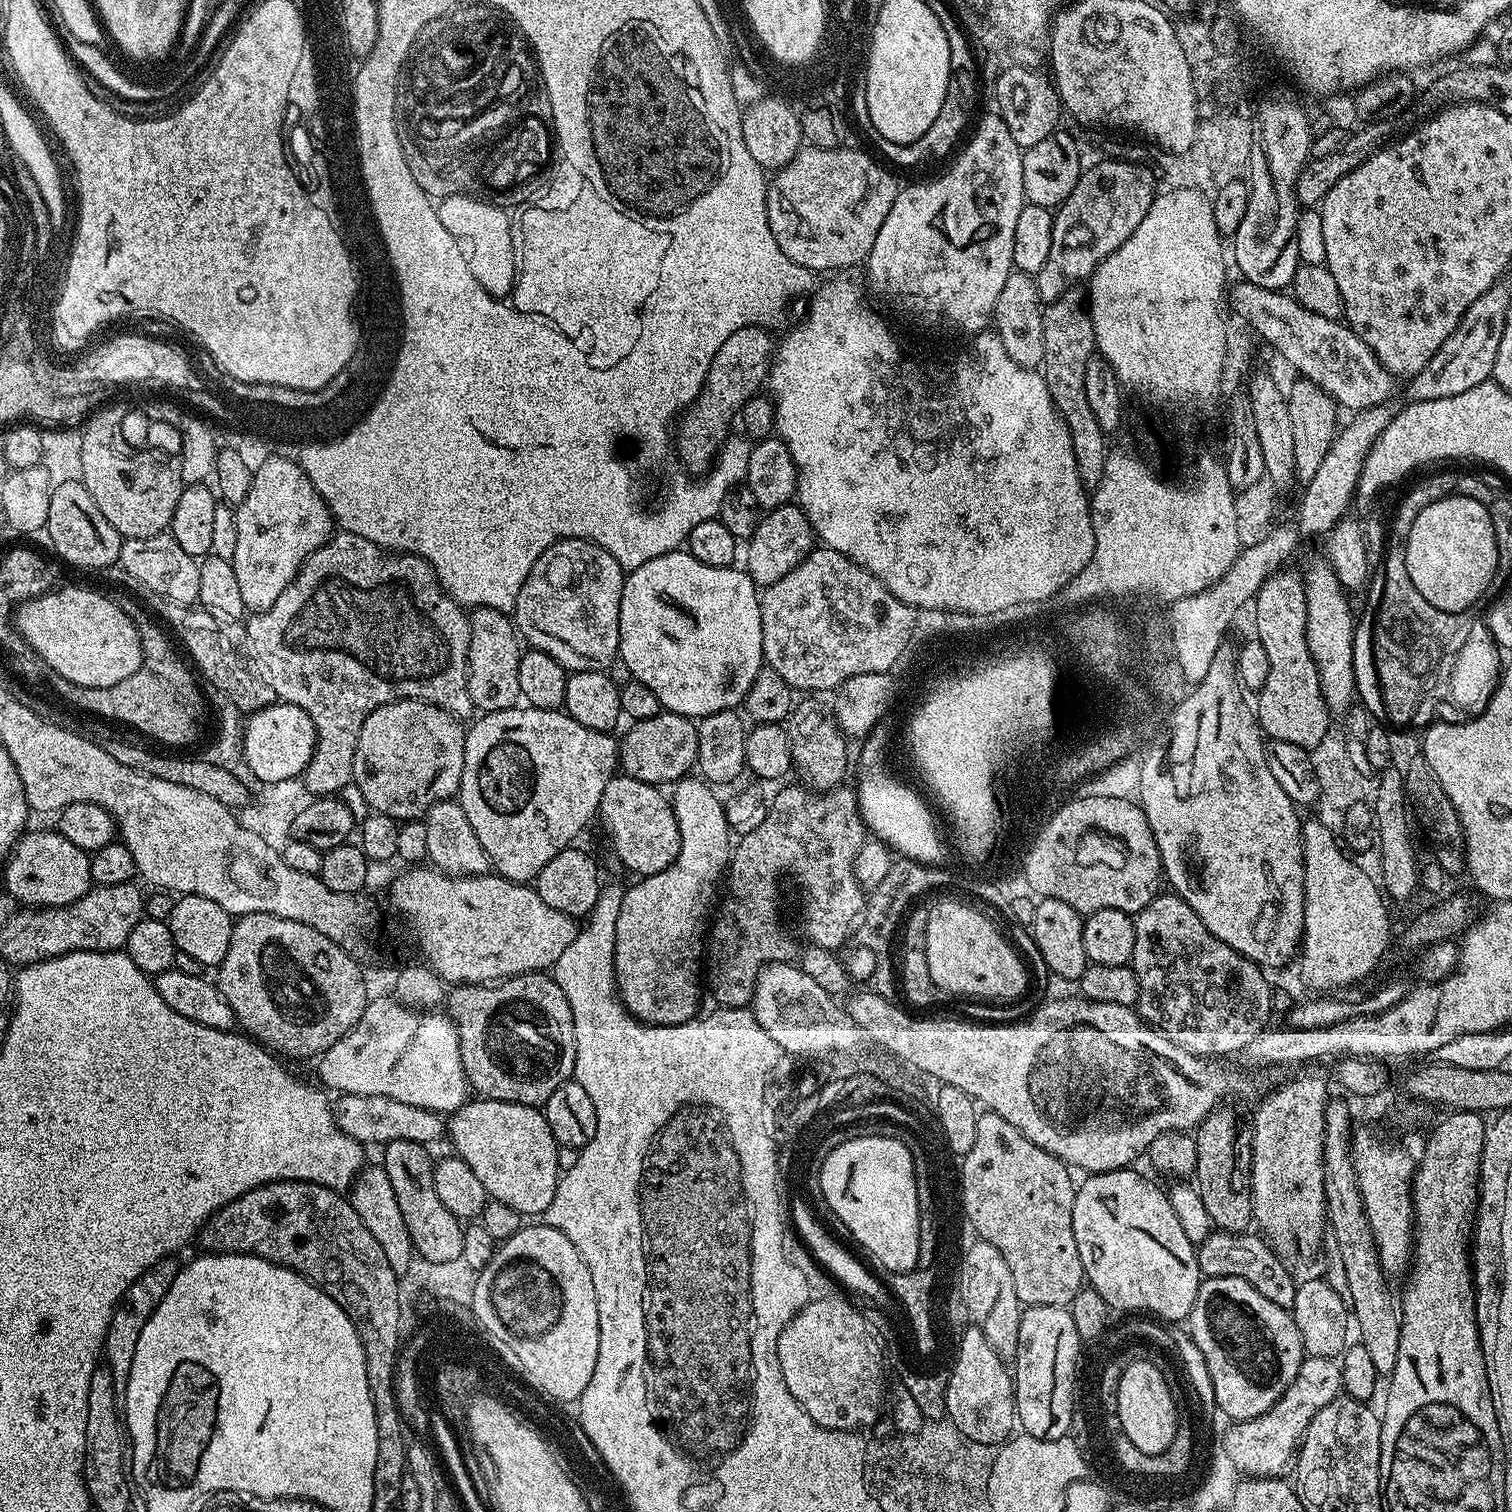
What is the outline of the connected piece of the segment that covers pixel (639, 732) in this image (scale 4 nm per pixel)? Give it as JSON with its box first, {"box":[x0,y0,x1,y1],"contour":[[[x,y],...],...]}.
{"box":[620,711,698,786],"contour":[[[661,711],[646,720],[635,721],[620,740],[620,766],[625,775],[648,784],[665,786],[683,779],[696,763],[698,734],[697,723],[691,718]]]}

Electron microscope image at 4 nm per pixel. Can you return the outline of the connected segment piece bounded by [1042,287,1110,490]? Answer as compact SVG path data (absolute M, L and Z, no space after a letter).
M1079 287L1068 289L1057 300L1051 301L1044 308L1042 318L1042 350L1044 363L1042 375L1050 390L1050 398L1064 419L1066 430L1070 430L1070 442L1074 446L1074 462L1078 462L1078 474L1082 478L1085 489L1091 490L1102 482L1106 458L1110 445L1106 441L1106 433L1098 426L1094 413L1086 399L1086 362L1094 359L1096 339L1092 329L1092 318L1086 296L1080 293Z

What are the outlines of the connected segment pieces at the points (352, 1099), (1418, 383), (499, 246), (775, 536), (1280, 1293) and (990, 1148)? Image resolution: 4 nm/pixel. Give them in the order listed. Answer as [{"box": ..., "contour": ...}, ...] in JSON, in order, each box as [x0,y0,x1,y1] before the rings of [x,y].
[{"box":[334,1095,446,1146],"contour":[[[341,1095],[337,1100],[340,1100],[334,1104],[337,1126],[350,1134],[350,1138],[365,1146],[383,1146],[392,1140],[409,1140],[432,1146],[432,1143],[446,1132],[445,1117],[422,1106],[406,1106],[406,1102],[394,1102],[394,1098],[385,1096]]]},{"box":[1407,306,1496,401],"contour":[[[1474,306],[1462,314],[1454,334],[1438,346],[1438,354],[1422,366],[1422,370],[1417,376],[1411,377],[1407,381],[1409,401],[1437,400],[1438,398],[1454,398],[1454,394],[1462,394],[1465,390],[1470,390],[1473,386],[1478,386],[1482,382],[1492,379],[1494,370],[1494,354],[1496,350],[1474,350],[1474,348],[1488,348],[1488,346],[1474,346]]]},{"box":[437,193,518,299],"contour":[[[469,193],[452,194],[437,203],[438,220],[452,236],[466,243],[468,249],[468,269],[475,281],[486,293],[496,299],[511,295],[515,288],[518,261],[515,251],[515,237],[512,235],[512,223],[509,213],[495,203],[478,200]]]},{"box":[742,502,814,586],"contour":[[[789,502],[772,511],[765,511],[760,518],[760,525],[754,534],[746,541],[748,553],[743,553],[742,564],[749,578],[757,586],[767,586],[778,582],[778,578],[786,578],[794,566],[812,553],[814,547],[814,533],[806,514],[800,509],[799,503]]]},{"box":[1196,1230,1297,1310],"contour":[[[1214,1230],[1196,1250],[1198,1266],[1208,1276],[1233,1276],[1242,1278],[1262,1294],[1262,1298],[1270,1298],[1277,1306],[1291,1310],[1294,1306],[1297,1278],[1287,1268],[1285,1261],[1276,1255],[1271,1244],[1259,1235],[1252,1236],[1248,1232],[1221,1232]]]},{"box":[959,1110,1086,1308],"contour":[[[984,1110],[977,1115],[976,1121],[978,1122],[978,1131],[974,1137],[974,1146],[970,1146],[970,1150],[959,1161],[960,1199],[967,1207],[968,1213],[974,1212],[974,1210],[982,1212],[980,1208],[986,1206],[986,1204],[980,1202],[980,1200],[990,1200],[990,1202],[994,1200],[994,1249],[1002,1254],[1002,1258],[1006,1260],[1006,1264],[1010,1268],[1011,1277],[1014,1278],[1014,1289],[1017,1290],[1017,1297],[1021,1305],[1068,1308],[1072,1299],[1080,1293],[1080,1289],[1085,1287],[1086,1284],[1082,1258],[1078,1258],[1078,1242],[1074,1242],[1074,1198],[1076,1197],[1077,1185],[1072,1184],[1071,1174],[1073,1175],[1073,1173],[1070,1171],[1069,1165],[1065,1164],[1063,1160],[1051,1156],[1049,1152],[1042,1150],[1034,1142],[1030,1142],[1030,1138],[1026,1138],[1018,1129],[1010,1126],[1010,1122],[1006,1122],[1006,1118]]]}]

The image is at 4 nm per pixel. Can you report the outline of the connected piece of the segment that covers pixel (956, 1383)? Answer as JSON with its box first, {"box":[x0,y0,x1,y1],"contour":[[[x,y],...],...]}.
{"box":[948,1326,1018,1440],"contour":[[[968,1326],[960,1340],[949,1376],[948,1404],[952,1404],[952,1416],[956,1416],[956,1424],[960,1424],[968,1436],[976,1436],[976,1440],[1000,1440],[1000,1436],[1008,1432],[1008,1424],[1018,1423],[1013,1373],[979,1327]]]}

